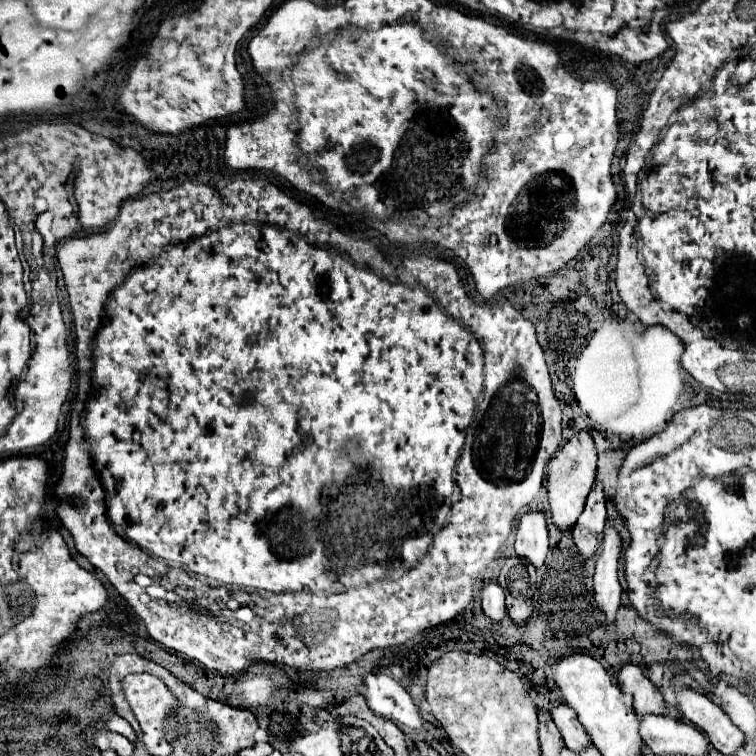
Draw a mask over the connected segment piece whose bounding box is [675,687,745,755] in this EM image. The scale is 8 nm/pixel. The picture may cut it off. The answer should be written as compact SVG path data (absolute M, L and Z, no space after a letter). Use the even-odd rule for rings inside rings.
M677 687L675 699L679 713L687 717L697 729L707 733L711 745L717 751L723 755L735 755L735 751L743 745L745 735L741 729L735 727L731 719L721 711L721 707L717 707L705 695L689 687Z

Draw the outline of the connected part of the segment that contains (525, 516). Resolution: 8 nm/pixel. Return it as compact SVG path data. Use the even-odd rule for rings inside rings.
M527 509L525 513L521 513L515 537L517 555L527 563L533 563L535 567L541 567L549 551L547 515L539 509Z

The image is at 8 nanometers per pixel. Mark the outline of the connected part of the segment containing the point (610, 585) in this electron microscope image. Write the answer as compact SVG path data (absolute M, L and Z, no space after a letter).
M607 523L605 531L603 531L603 543L599 547L599 557L597 557L597 567L595 567L595 601L599 603L599 607L607 613L607 623L611 629L611 623L615 621L615 613L619 609L619 601L621 601L621 583L619 583L619 559L623 553L623 539L621 533L617 529L611 527L611 523Z

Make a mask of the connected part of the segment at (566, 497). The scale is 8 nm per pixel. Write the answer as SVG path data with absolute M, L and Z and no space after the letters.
M579 431L577 435L573 435L561 449L557 449L553 459L547 463L545 477L547 477L551 515L553 515L553 523L559 529L569 529L571 525L577 523L585 507L589 489L595 483L595 471L597 471L597 449L593 437L587 431Z

